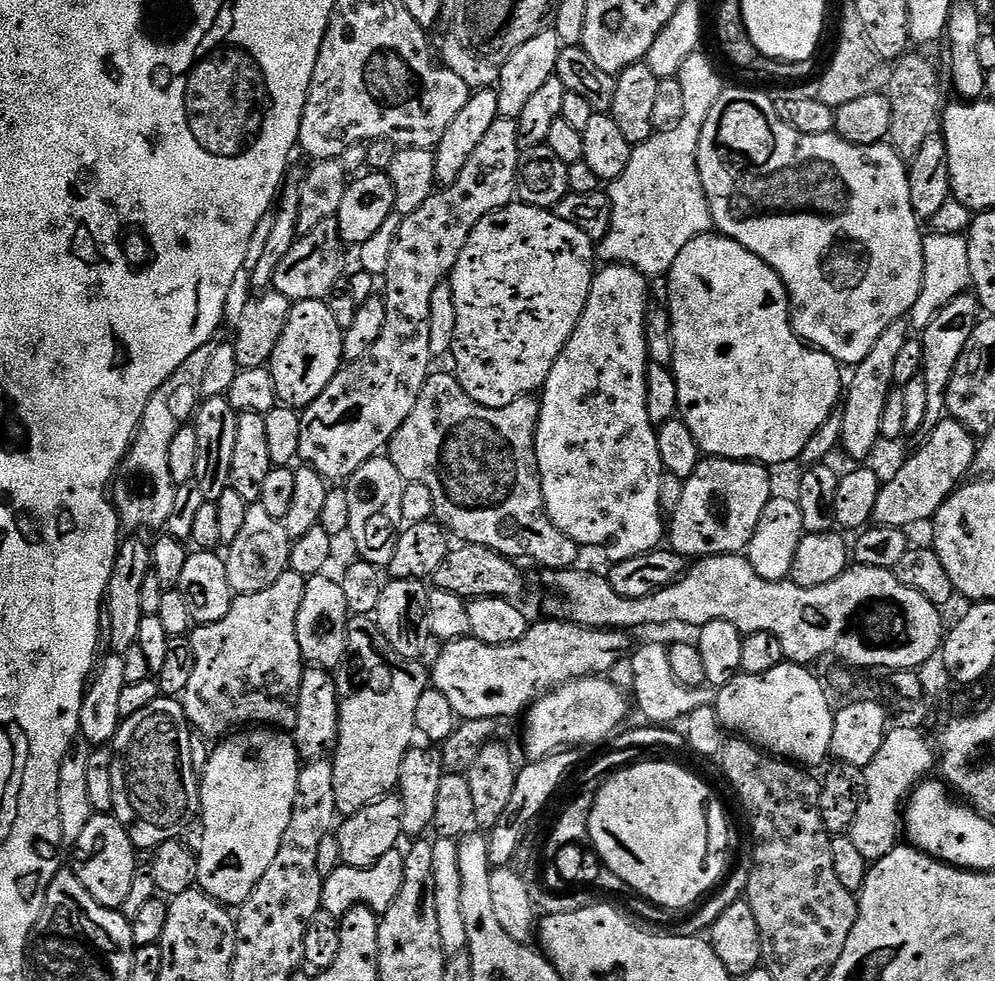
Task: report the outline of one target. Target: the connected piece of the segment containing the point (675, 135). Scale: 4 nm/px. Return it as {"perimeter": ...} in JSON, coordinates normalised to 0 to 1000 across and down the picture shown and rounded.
{"perimeter":[[[704,51],[694,55],[685,65],[681,76],[689,102],[685,124],[677,133],[659,135],[651,143],[638,148],[633,169],[629,169],[623,180],[610,189],[609,195],[615,207],[615,226],[609,243],[601,247],[601,261],[608,270],[628,269],[652,283],[670,282],[671,276],[677,271],[677,263],[685,259],[689,247],[697,247],[697,243],[708,240],[717,231],[716,215],[708,197],[706,181],[702,177],[702,145],[706,128],[710,128],[710,120],[714,112],[718,112],[718,104],[722,104],[726,85],[719,67],[707,55]]]}

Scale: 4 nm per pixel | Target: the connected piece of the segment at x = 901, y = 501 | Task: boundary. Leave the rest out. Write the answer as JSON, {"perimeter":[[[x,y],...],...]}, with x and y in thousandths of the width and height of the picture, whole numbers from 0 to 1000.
{"perimeter":[[[950,426],[934,444],[933,450],[897,483],[887,490],[882,504],[882,516],[878,518],[877,531],[886,536],[898,536],[910,540],[916,534],[936,531],[942,520],[955,509],[958,502],[970,492],[977,481],[977,472],[983,460],[982,445],[970,432]]]}

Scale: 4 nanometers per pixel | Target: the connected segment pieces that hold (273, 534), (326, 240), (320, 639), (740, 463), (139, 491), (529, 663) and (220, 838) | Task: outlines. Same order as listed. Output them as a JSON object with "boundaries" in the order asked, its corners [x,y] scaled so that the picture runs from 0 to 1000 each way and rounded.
{"boundaries":[[[[250,514],[247,533],[239,548],[235,548],[235,552],[228,556],[225,567],[227,589],[231,589],[234,604],[246,608],[252,603],[267,601],[267,597],[275,597],[275,593],[279,593],[279,589],[283,589],[283,585],[290,582],[294,554],[282,531],[271,528],[271,524],[267,524],[261,514]]],[[[338,223],[320,226],[316,234],[305,238],[297,250],[283,263],[273,284],[273,294],[288,306],[326,306],[339,297],[338,288],[346,277],[346,256],[348,250],[342,242],[342,231]]],[[[330,585],[307,590],[304,618],[299,620],[299,659],[311,678],[338,683],[347,676],[350,668],[350,633],[352,625],[348,618],[348,606],[341,590],[333,591]]],[[[719,467],[705,468],[704,473],[697,479],[694,486],[687,489],[685,499],[685,512],[679,517],[679,521],[673,526],[673,558],[675,562],[682,563],[688,569],[703,569],[705,567],[738,567],[747,564],[752,558],[754,548],[762,536],[762,528],[766,528],[766,520],[776,511],[778,498],[776,498],[776,485],[771,476],[759,473],[757,469],[721,469]]],[[[211,350],[195,357],[195,361],[191,361],[191,365],[187,365],[187,369],[183,369],[183,373],[179,373],[173,384],[153,403],[151,410],[147,410],[143,430],[129,462],[125,464],[125,470],[117,478],[111,497],[111,509],[117,516],[121,533],[128,541],[129,538],[133,541],[130,543],[141,544],[144,538],[164,539],[168,535],[179,496],[171,483],[171,451],[175,442],[179,442],[179,438],[186,436],[196,425],[203,411],[203,385],[216,356],[217,351]]],[[[546,630],[532,635],[529,646],[521,650],[521,654],[509,659],[492,659],[483,652],[467,650],[451,652],[432,677],[432,697],[439,705],[443,705],[452,716],[463,735],[497,734],[506,735],[506,730],[519,730],[530,727],[531,723],[543,713],[550,709],[557,701],[572,697],[575,693],[584,693],[586,689],[607,689],[623,672],[630,670],[632,645],[614,640],[586,640],[584,636],[574,636],[571,632]]],[[[245,744],[240,748],[234,748],[224,756],[218,757],[212,764],[212,771],[206,783],[204,794],[201,796],[201,831],[200,835],[205,836],[205,857],[199,863],[199,904],[208,913],[214,913],[219,920],[226,924],[243,924],[256,908],[261,897],[271,887],[271,881],[279,871],[283,862],[283,852],[287,850],[287,844],[291,842],[293,827],[297,821],[297,810],[302,800],[302,785],[304,776],[297,764],[296,753],[285,744]]]]}

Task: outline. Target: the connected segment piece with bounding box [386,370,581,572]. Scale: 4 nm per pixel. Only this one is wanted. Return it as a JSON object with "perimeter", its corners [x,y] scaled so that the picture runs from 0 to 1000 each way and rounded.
{"perimeter":[[[438,377],[431,382],[430,387],[426,391],[424,402],[420,406],[412,426],[408,426],[408,430],[404,430],[404,434],[396,442],[394,452],[388,458],[388,464],[390,468],[396,471],[396,475],[400,475],[400,483],[404,483],[407,491],[429,495],[432,504],[436,504],[436,512],[438,513],[437,529],[445,534],[447,539],[457,549],[459,546],[459,551],[488,557],[492,561],[503,563],[506,567],[512,569],[522,569],[524,572],[536,571],[537,574],[544,575],[544,580],[547,581],[567,583],[570,579],[578,579],[584,556],[577,554],[569,544],[565,544],[565,540],[561,540],[561,536],[557,536],[557,532],[551,526],[551,515],[547,513],[545,491],[543,490],[543,480],[541,479],[541,467],[539,466],[539,435],[542,429],[543,410],[538,403],[521,406],[508,416],[484,414],[480,410],[476,410],[476,406],[472,406],[472,402],[468,402],[468,398],[464,398],[462,388],[458,386],[453,378],[441,379],[441,377]]]}

